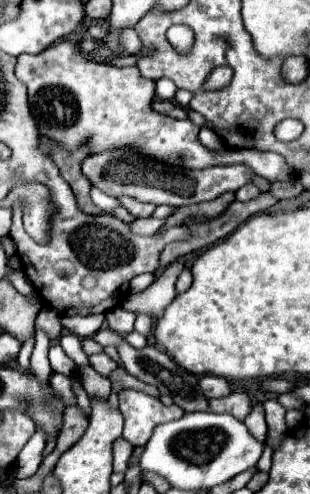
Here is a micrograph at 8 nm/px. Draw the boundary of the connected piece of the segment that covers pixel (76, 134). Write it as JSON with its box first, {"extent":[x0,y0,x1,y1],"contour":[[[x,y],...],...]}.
{"extent":[16,42,292,182],"contour":[[[58,42],[40,54],[20,54],[16,58],[16,76],[28,88],[28,102],[32,116],[40,128],[42,136],[48,136],[60,142],[66,150],[76,150],[82,144],[90,144],[92,152],[102,152],[104,148],[122,148],[132,146],[140,148],[144,154],[154,156],[156,160],[182,166],[182,168],[208,168],[216,164],[246,164],[252,168],[254,174],[274,182],[274,180],[292,180],[292,172],[284,162],[284,156],[276,152],[260,152],[260,150],[208,150],[198,140],[198,126],[190,120],[176,120],[164,114],[158,114],[150,108],[155,97],[155,84],[153,80],[142,78],[136,66],[128,68],[110,68],[108,64],[92,62],[76,44],[72,42]]]}

